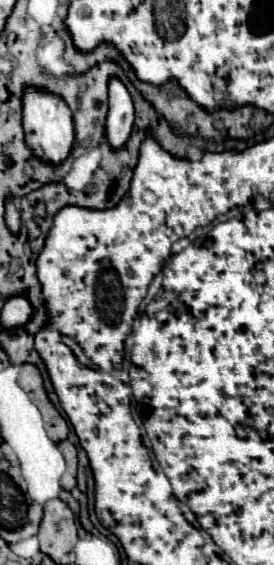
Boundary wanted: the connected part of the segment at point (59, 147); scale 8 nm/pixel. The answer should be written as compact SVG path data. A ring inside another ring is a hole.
M27 88L25 96L23 96L23 130L25 130L27 146L31 146L33 156L39 158L41 162L59 166L71 154L73 140L75 140L71 110L59 96L41 92L37 88Z

